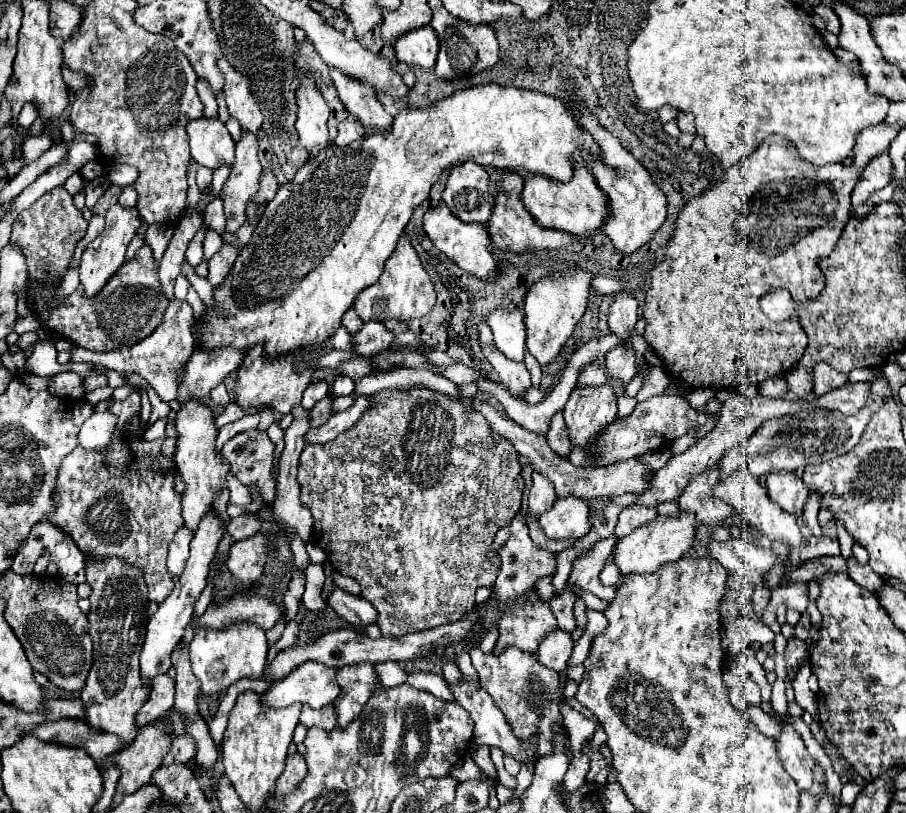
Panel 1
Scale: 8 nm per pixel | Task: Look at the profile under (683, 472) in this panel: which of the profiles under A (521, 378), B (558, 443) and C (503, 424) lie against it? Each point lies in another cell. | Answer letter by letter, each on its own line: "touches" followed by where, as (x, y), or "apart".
A: apart
B: apart
C: touches (648, 484)

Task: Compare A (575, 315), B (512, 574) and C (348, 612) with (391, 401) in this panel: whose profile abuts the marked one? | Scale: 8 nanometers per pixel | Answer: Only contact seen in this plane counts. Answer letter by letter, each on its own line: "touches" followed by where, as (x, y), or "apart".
A: apart
B: touches (495, 551)
C: touches (372, 605)

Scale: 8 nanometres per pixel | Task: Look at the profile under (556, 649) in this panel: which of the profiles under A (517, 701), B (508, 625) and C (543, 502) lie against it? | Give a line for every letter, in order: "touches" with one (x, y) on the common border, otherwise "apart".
A: touches (544, 664)
B: touches (544, 638)
C: apart

